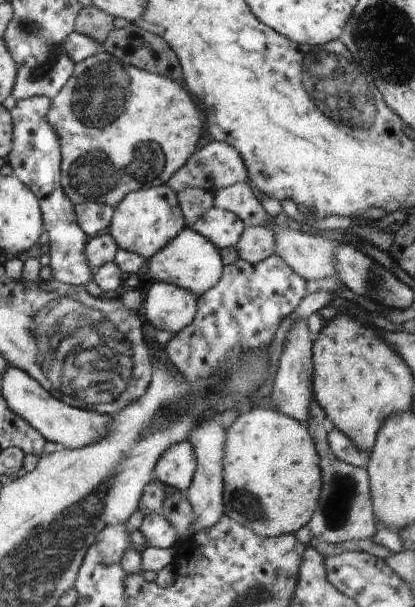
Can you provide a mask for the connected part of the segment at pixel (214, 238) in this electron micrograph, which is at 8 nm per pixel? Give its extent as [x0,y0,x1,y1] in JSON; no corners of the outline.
[191,207,245,250]

